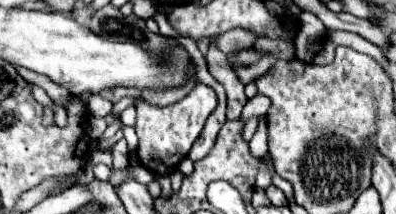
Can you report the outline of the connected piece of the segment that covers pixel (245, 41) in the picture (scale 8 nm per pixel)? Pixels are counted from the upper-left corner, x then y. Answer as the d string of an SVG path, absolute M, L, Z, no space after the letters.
M241 28L231 30L220 35L217 40L217 48L228 55L252 47L257 40L257 36Z

